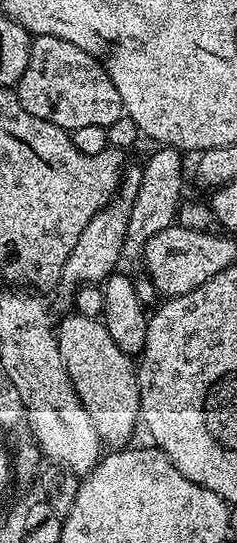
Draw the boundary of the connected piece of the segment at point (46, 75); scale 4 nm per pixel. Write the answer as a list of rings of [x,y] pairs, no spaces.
[[[34,36],[31,40],[29,65],[17,85],[19,104],[33,117],[49,121],[65,132],[73,132],[85,125],[101,125],[107,128],[125,114],[121,93],[109,77],[109,73],[85,49],[77,49],[61,37]]]

